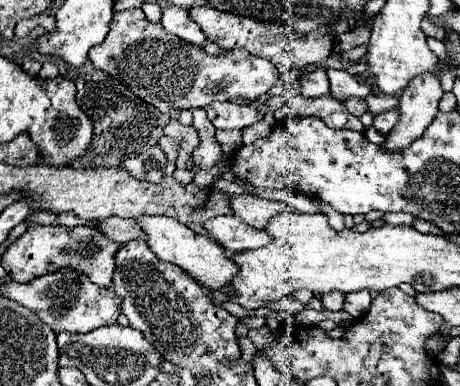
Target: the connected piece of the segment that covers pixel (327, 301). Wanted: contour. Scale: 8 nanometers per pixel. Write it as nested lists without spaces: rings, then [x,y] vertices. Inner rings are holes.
[[[328,292],[322,296],[322,304],[326,310],[342,310],[344,306],[344,292]]]

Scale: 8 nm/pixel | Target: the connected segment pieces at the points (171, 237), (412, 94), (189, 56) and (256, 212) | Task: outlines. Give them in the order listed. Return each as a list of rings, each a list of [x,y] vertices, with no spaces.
[[[140,216],[136,220],[138,220],[140,228],[144,230],[144,234],[148,238],[150,250],[160,260],[180,266],[186,274],[190,274],[194,280],[198,280],[208,292],[214,290],[214,288],[222,288],[222,286],[230,284],[232,276],[238,272],[238,268],[226,256],[226,252],[224,252],[224,248],[220,248],[220,244],[216,244],[208,236],[200,236],[200,234],[192,232],[188,226],[184,226],[176,218],[170,218],[170,216]]]
[[[426,72],[408,82],[400,96],[400,124],[388,134],[384,148],[406,148],[412,140],[420,138],[438,114],[440,98],[444,96],[440,76]]]
[[[140,8],[114,12],[108,36],[100,46],[90,48],[88,58],[96,68],[120,78],[136,96],[148,100],[160,112],[176,112],[192,106],[204,108],[214,100],[254,100],[268,94],[280,80],[280,72],[272,62],[244,50],[208,56],[202,48],[168,34],[160,24],[150,24]]]
[[[232,194],[228,198],[228,202],[230,202],[234,216],[242,218],[252,228],[264,228],[272,216],[276,216],[280,212],[294,210],[284,202],[266,200],[266,198],[252,196],[252,194]]]

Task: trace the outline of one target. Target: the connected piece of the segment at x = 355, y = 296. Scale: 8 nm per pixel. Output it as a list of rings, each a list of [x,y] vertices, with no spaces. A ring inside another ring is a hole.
[[[368,290],[348,294],[348,314],[354,318],[362,318],[364,312],[368,312],[370,302],[372,302],[372,294]]]

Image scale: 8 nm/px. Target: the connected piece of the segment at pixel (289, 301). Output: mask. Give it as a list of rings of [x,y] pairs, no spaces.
[[[286,296],[286,298],[282,298],[282,300],[268,302],[266,307],[272,311],[290,312],[290,314],[296,314],[296,312],[302,312],[302,310],[306,308],[306,304],[298,302],[294,296]]]

